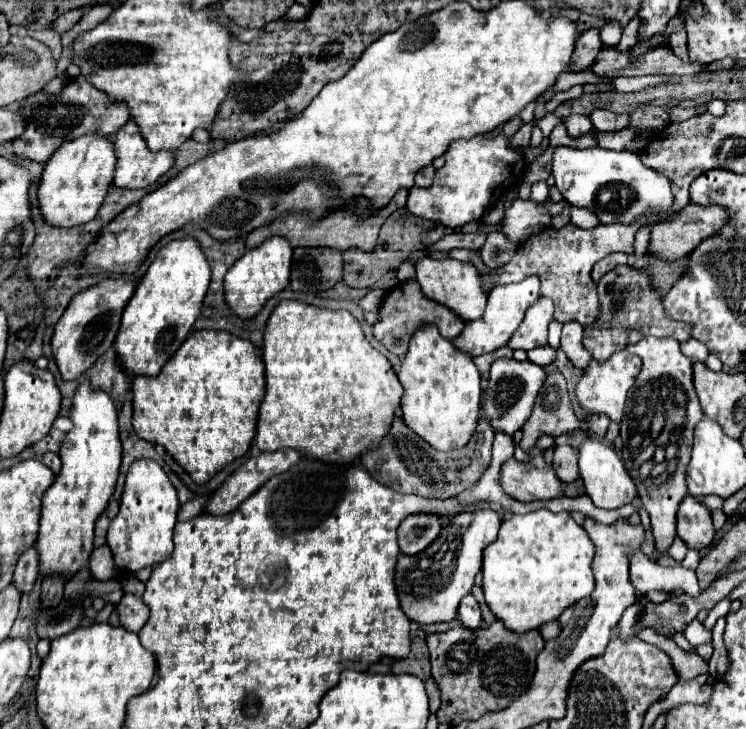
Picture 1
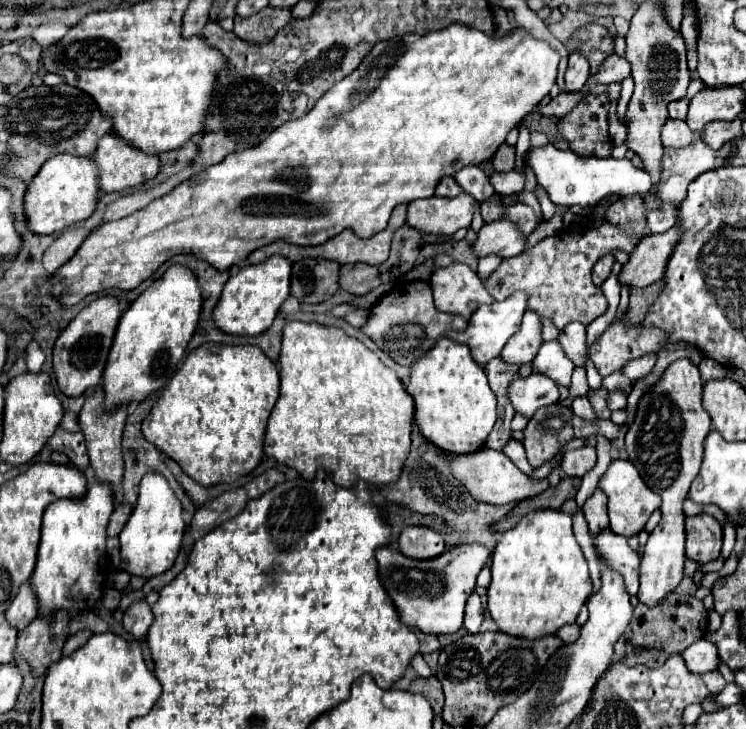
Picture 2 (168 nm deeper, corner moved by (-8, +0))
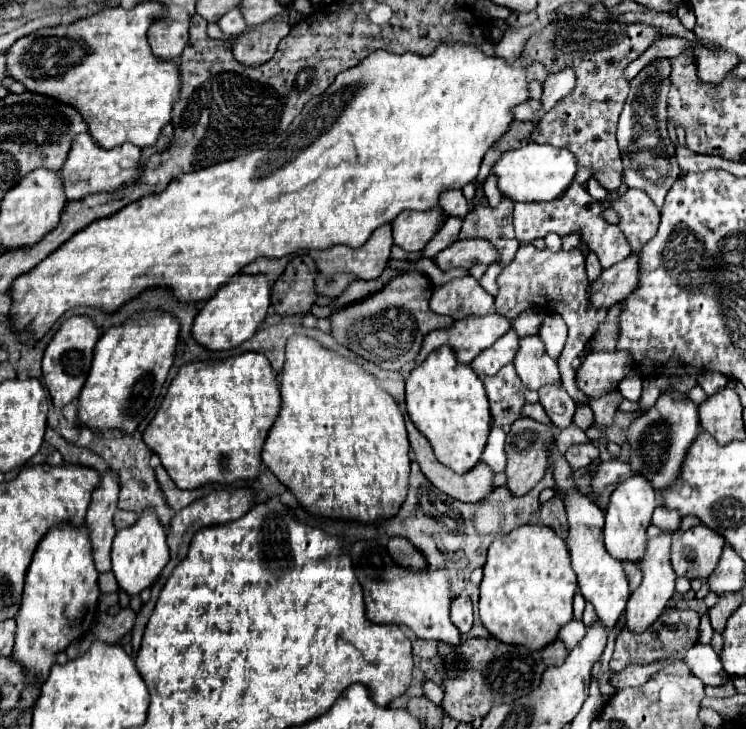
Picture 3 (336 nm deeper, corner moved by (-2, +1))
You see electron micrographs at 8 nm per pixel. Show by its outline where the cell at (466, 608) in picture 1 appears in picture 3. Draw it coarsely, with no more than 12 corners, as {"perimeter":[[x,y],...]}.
{"perimeter":[[468,596],[452,600],[450,616],[460,634],[472,628],[472,602]]}

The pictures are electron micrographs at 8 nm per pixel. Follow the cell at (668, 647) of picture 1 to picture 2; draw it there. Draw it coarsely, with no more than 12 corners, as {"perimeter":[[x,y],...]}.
{"perimeter":[[720,671],[704,673],[702,679],[710,693],[726,685]]}

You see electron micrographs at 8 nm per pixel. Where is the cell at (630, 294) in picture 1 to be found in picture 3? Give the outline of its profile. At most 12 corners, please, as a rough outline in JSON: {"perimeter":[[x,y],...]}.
{"perimeter":[[590,352],[576,372],[600,398],[630,370],[628,352]]}

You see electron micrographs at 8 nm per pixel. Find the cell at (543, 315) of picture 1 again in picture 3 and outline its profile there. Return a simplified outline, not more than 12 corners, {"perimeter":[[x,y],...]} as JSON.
{"perimeter":[[506,332],[474,358],[478,376],[496,374],[514,360],[520,338]]}

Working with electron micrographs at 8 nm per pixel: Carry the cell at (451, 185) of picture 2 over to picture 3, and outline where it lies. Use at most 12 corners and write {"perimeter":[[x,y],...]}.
{"perimeter":[[448,190],[440,198],[446,216],[464,218],[468,200],[460,190]]}

